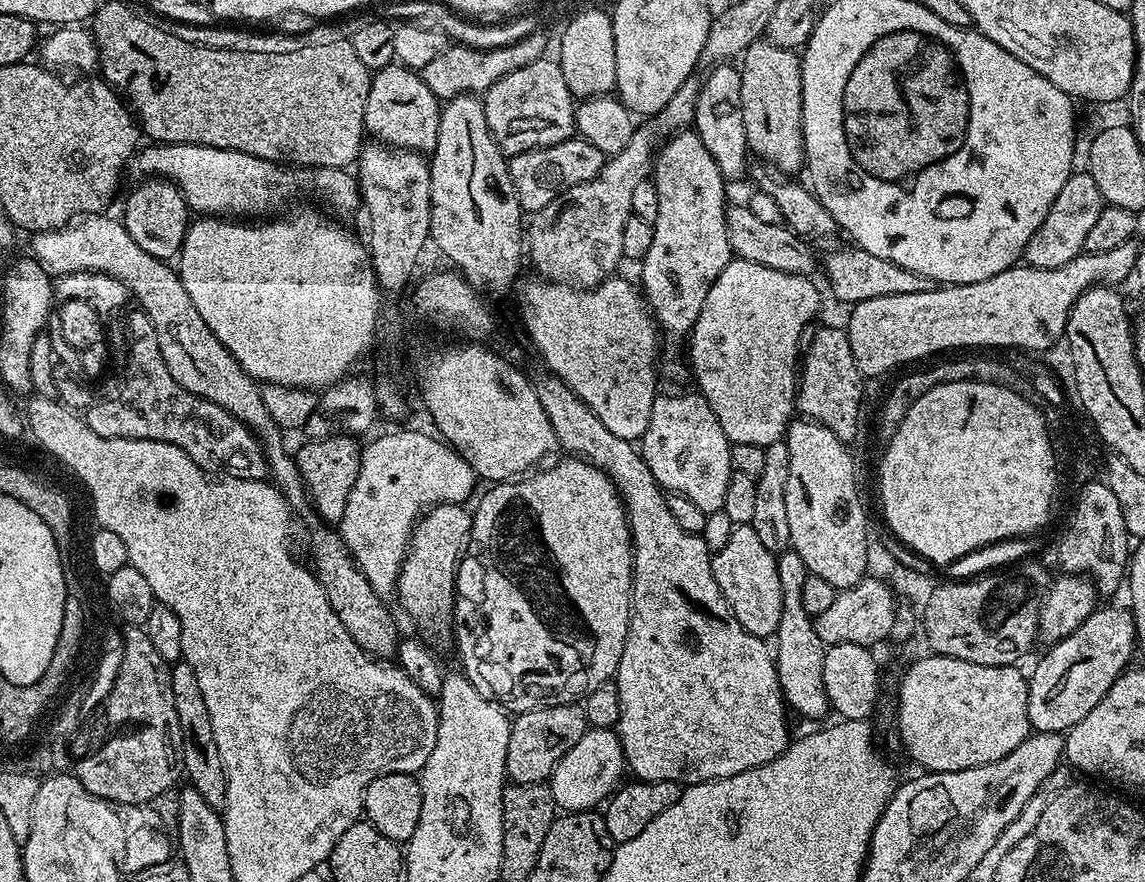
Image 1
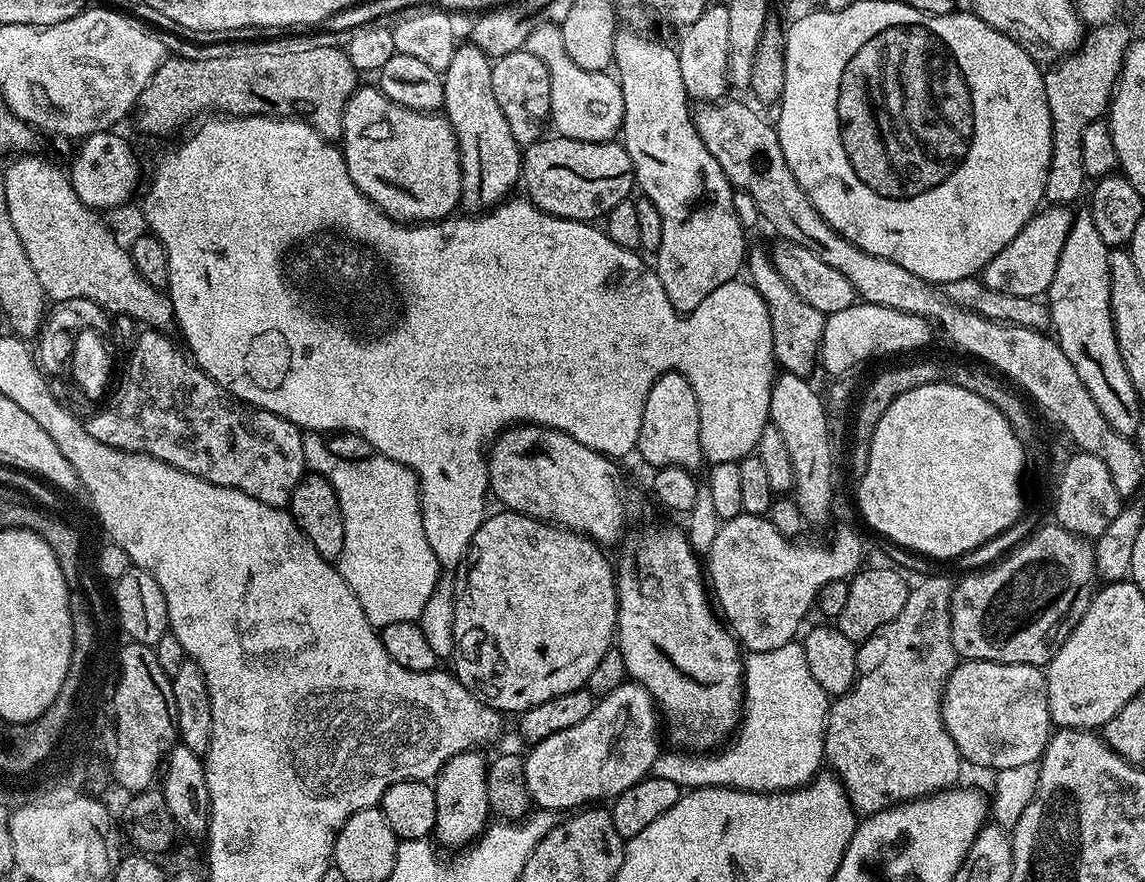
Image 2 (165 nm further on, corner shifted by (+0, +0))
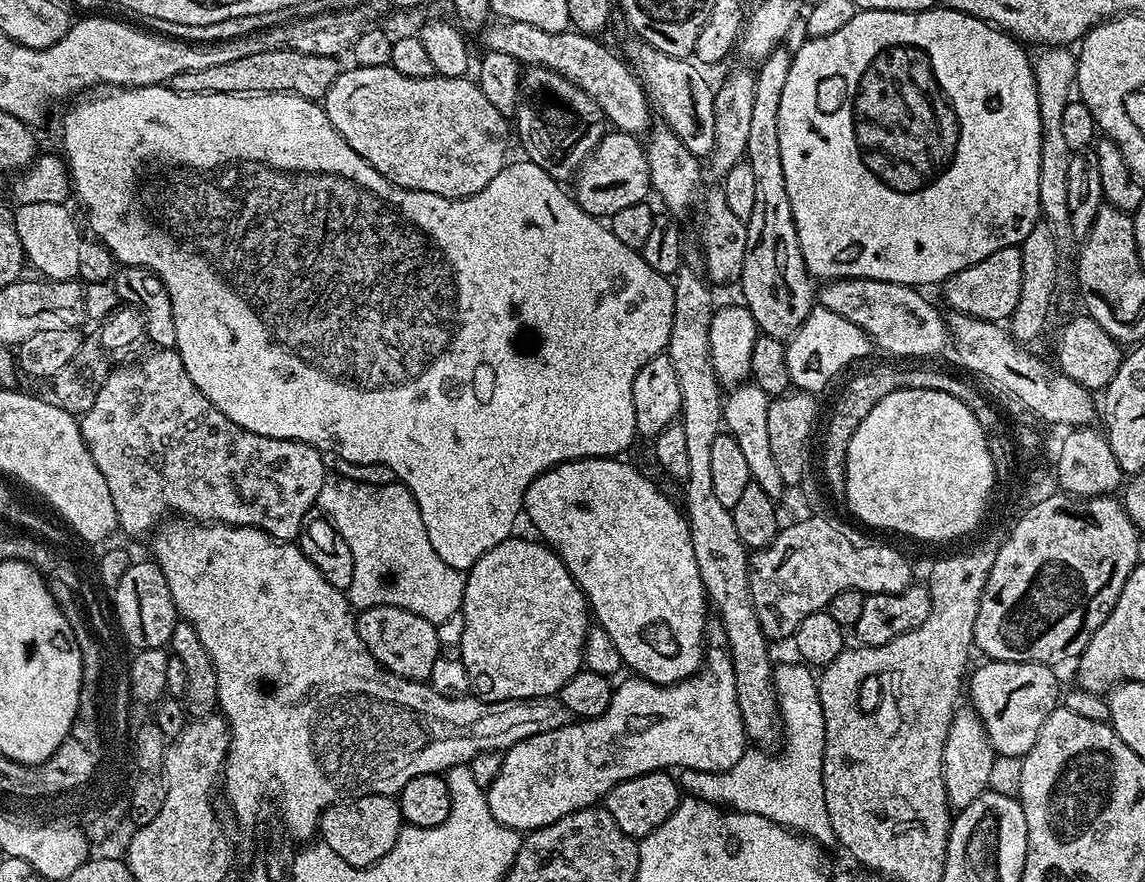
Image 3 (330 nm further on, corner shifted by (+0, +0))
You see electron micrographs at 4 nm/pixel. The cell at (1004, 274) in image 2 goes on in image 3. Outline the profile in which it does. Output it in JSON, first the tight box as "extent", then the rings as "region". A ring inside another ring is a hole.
{"extent":[943,247,1022,322],"region":[[[1019,247],[999,248],[994,254],[966,266],[958,274],[943,281],[944,300],[951,311],[961,312],[979,320],[1004,322],[1018,306],[1018,294],[1022,294],[1022,254]]]}

